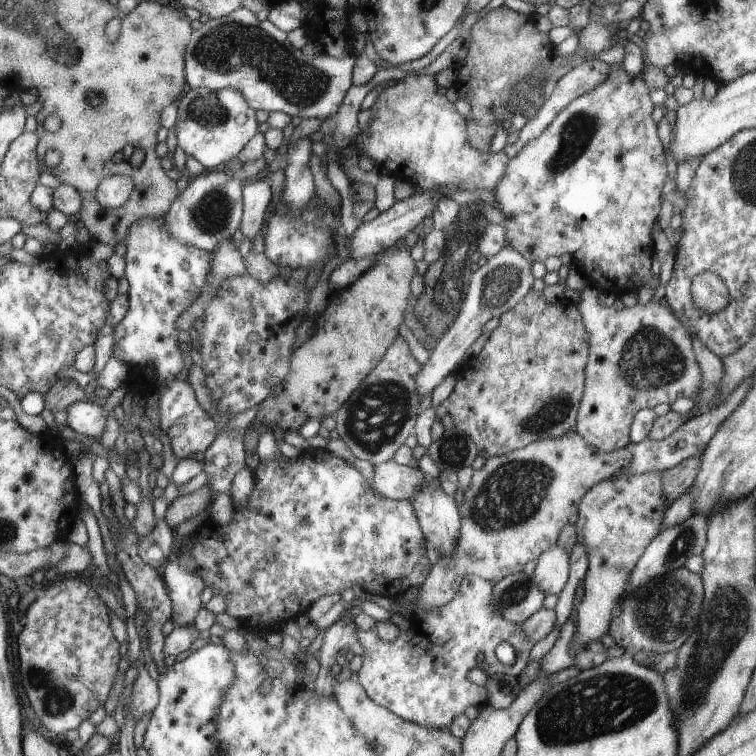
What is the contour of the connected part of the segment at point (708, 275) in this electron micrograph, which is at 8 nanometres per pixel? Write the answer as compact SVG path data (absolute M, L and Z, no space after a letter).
M709 271L694 276L690 284L690 293L699 312L713 314L721 311L729 302L729 292L723 281Z

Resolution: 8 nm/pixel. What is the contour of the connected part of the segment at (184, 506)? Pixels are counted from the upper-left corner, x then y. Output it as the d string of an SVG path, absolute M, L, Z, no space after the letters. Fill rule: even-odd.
M203 484L201 488L197 488L186 496L177 496L174 502L171 502L165 510L163 521L168 528L177 528L179 524L198 516L206 506L211 506L211 502L215 498L213 488L209 488L209 484Z

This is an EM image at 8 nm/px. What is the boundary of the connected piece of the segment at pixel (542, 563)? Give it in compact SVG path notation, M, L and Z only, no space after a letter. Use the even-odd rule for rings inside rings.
M553 544L536 559L533 582L545 596L559 594L565 586L569 568L568 558L564 548Z

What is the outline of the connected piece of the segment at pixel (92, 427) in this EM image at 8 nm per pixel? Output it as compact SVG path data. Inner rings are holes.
M75 401L66 407L66 425L81 436L100 440L105 430L106 418L102 406L90 401Z

